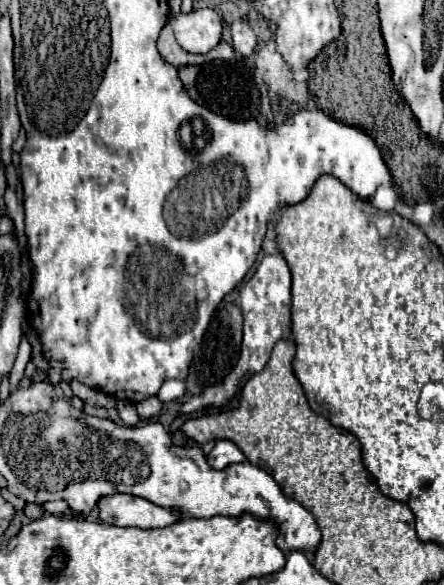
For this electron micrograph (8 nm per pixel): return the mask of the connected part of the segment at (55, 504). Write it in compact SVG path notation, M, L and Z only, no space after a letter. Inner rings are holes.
M58 499L58 501L46 501L42 507L44 507L46 513L52 513L52 515L64 515L68 511L68 503L62 501L62 499Z

